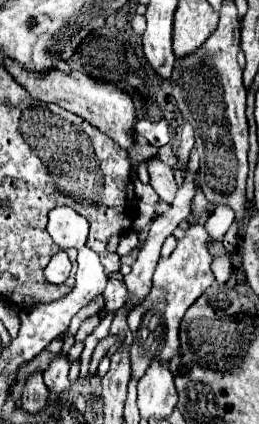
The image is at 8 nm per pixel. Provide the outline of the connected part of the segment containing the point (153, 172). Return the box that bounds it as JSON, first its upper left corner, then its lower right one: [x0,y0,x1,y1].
[147,156,177,204]

